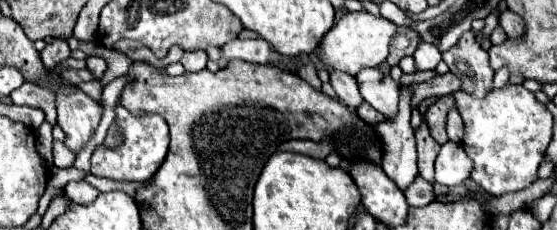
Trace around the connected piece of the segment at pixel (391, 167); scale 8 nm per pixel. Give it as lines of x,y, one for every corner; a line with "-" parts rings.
413,84
401,86
397,116
375,126
385,150
383,172
399,186
399,190
407,190
417,178
417,152
411,128
411,86

